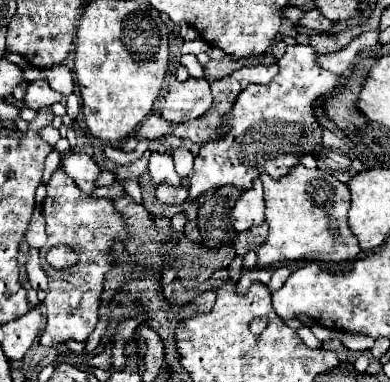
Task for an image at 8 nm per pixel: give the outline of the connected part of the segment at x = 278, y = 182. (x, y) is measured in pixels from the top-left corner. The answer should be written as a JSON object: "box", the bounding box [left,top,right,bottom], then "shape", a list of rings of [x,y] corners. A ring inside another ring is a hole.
{"box":[256,165,360,269],"shape":[[[296,165],[286,177],[272,179],[270,175],[260,175],[264,183],[266,201],[266,223],[270,235],[266,243],[256,251],[258,267],[270,269],[286,261],[320,261],[328,265],[344,265],[354,261],[360,253],[356,235],[348,225],[350,209],[350,189],[340,183],[334,175],[320,169],[306,169]]]}

